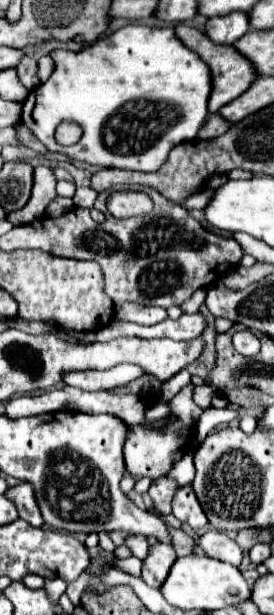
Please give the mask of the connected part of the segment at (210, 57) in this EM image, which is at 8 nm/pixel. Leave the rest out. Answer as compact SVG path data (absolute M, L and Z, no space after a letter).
M176 24L176 36L196 54L202 56L202 60L210 66L212 70L212 94L210 94L210 102L208 102L208 108L210 112L218 112L222 106L226 106L228 102L232 102L234 98L238 98L240 94L244 94L250 84L258 78L256 74L256 68L250 60L246 60L234 46L228 46L228 44L214 44L204 32L192 28L192 26L186 26L186 24Z

